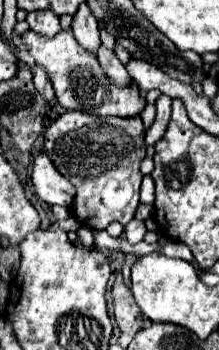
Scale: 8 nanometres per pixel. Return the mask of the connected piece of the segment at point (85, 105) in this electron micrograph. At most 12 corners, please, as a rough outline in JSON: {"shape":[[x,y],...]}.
{"shape":[[71,31],[21,35],[67,111],[135,117],[139,89],[113,87]]}

